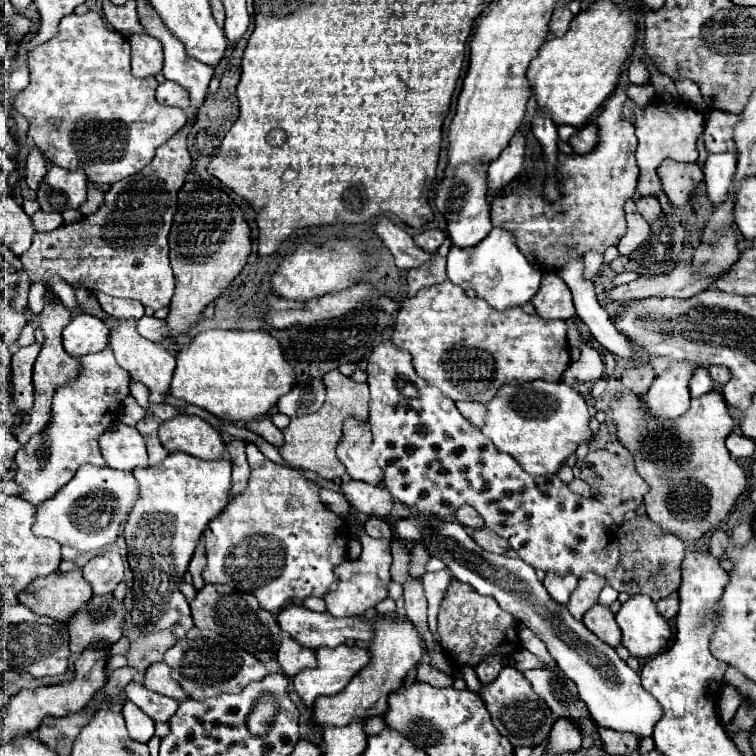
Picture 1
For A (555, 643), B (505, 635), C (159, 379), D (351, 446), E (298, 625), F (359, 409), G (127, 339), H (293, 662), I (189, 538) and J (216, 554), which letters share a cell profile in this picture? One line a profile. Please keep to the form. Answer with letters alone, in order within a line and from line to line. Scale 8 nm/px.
A
B
C G
D
E
F
H
I
J

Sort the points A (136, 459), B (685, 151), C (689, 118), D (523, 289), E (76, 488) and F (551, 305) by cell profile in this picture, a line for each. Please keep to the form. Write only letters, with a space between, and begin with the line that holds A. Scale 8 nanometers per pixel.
A
B C
D
E
F

